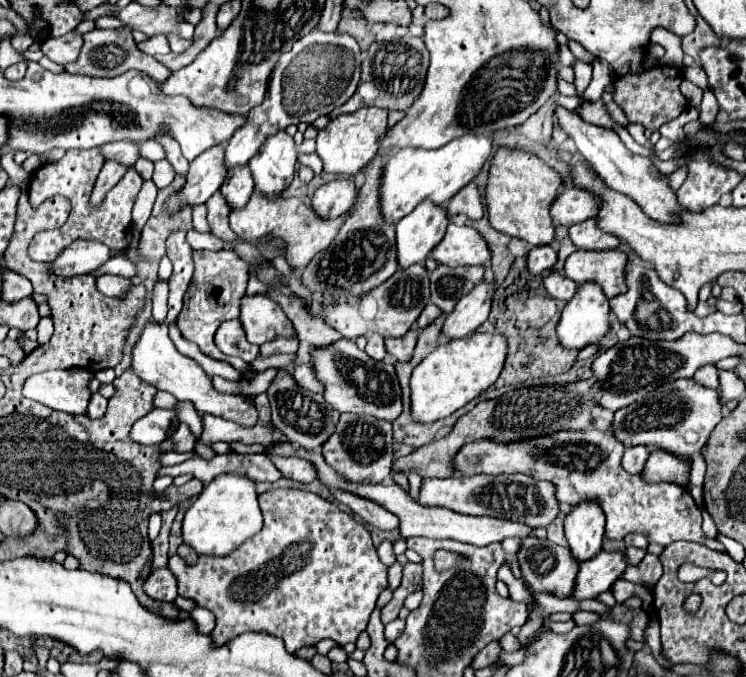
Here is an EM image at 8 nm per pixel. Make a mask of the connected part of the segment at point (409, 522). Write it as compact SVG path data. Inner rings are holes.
M284 441L284 443L278 443L276 447L270 449L270 455L276 457L276 455L300 455L300 457L306 457L314 463L316 471L318 471L318 479L328 485L328 487L336 487L336 489L344 489L344 491L352 491L360 497L366 497L366 499L372 499L376 501L378 505L382 505L384 509L388 509L390 513L398 515L400 517L400 534L404 540L410 537L434 537L434 539L456 539L456 541L462 541L462 543L472 543L472 545L490 545L490 543L496 543L496 541L502 541L506 537L526 537L530 535L530 527L524 525L524 523L514 523L514 521L506 521L506 519L494 519L494 517L472 517L472 515L462 515L462 513L454 513L454 511L448 511L446 507L420 507L420 503L416 503L416 499L406 493L400 485L396 483L376 483L376 485L356 485L356 483L348 483L344 481L330 465L326 465L324 457L318 453L318 451L306 451L306 449L296 449Z

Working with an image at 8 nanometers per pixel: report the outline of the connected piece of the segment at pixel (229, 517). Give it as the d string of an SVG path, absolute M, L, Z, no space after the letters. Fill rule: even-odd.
M220 475L210 485L204 487L204 491L196 497L196 501L190 505L190 509L184 515L182 521L182 541L190 545L198 555L212 555L212 557L224 557L236 551L246 539L252 539L262 529L262 511L258 507L258 493L254 489L254 481L242 475Z

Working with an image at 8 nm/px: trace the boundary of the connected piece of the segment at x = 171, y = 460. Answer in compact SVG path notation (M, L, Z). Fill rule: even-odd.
M164 453L164 455L160 455L160 463L162 465L176 465L176 463L182 463L190 457L192 457L190 453Z

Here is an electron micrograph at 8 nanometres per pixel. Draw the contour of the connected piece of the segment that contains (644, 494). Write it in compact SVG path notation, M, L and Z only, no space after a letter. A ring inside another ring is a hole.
M592 429L592 431L556 431L552 435L540 435L532 439L520 439L512 443L500 443L494 439L478 439L472 443L466 443L460 447L460 451L452 459L452 469L456 475L500 475L500 473L524 473L532 475L534 479L542 481L552 481L556 485L556 499L562 503L570 505L580 505L586 501L594 501L600 505L600 509L606 515L606 539L612 541L622 541L626 533L642 533L648 537L648 543L658 543L658 545L668 545L672 541L696 541L702 545L710 545L714 549L724 547L718 541L706 541L702 535L702 513L696 507L694 497L690 491L682 485L674 483L656 483L648 485L642 479L636 479L636 475L624 471L620 465L622 459L622 443L618 443L614 437Z

